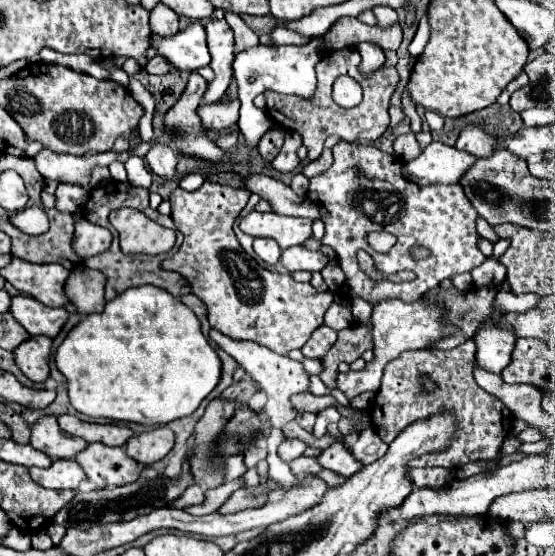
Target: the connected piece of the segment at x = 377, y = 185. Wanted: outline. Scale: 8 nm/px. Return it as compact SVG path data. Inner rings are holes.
M348 142L336 144L334 164L328 170L328 184L326 172L310 178L308 198L314 204L320 204L320 212L324 212L326 238L322 244L330 246L338 254L338 262L346 274L342 292L346 292L350 298L362 296L366 302L374 304L376 300L398 296L404 302L414 302L422 298L422 294L430 288L436 288L444 278L460 272L470 272L486 260L478 248L478 212L472 208L472 204L468 204L468 200L464 200L464 190L460 184L436 184L436 188L422 188L418 184L412 184L400 176L400 160L374 146L352 146ZM372 230L386 230L394 234L398 238L394 250L386 254L374 252L366 242L366 236ZM414 246L428 248L430 256L412 258ZM358 250L366 250L376 260L376 266L412 270L416 274L416 280L408 284L374 282L358 266Z

